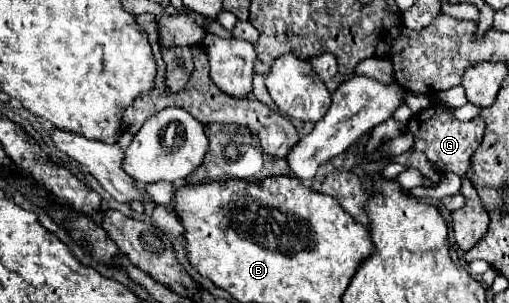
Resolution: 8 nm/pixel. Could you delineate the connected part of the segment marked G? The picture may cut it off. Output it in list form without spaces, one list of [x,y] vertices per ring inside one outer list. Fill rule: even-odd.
[[[435,103],[431,107],[415,113],[411,117],[411,121],[407,123],[405,131],[411,133],[413,139],[415,139],[413,149],[425,153],[427,159],[433,163],[433,167],[439,173],[453,171],[455,175],[463,177],[467,173],[467,167],[469,167],[469,157],[473,155],[473,151],[479,147],[479,143],[483,139],[485,123],[483,123],[481,117],[475,117],[475,119],[471,119],[467,123],[457,121],[453,117],[453,111],[451,109],[447,109],[443,103]]]

